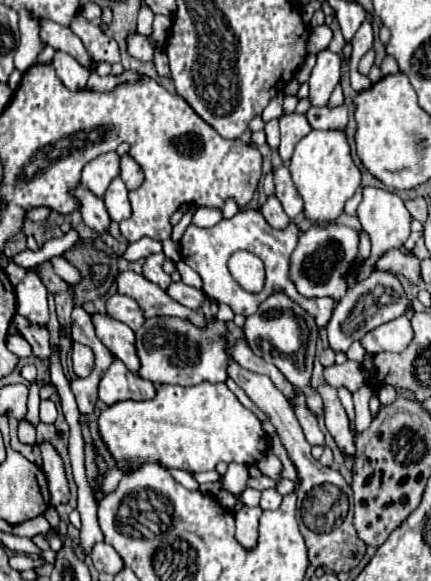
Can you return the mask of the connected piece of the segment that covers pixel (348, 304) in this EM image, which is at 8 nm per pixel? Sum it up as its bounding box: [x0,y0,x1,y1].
[326,270,408,352]

